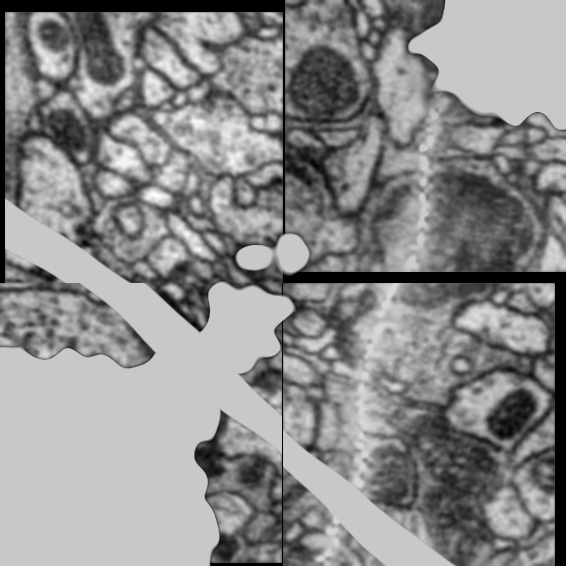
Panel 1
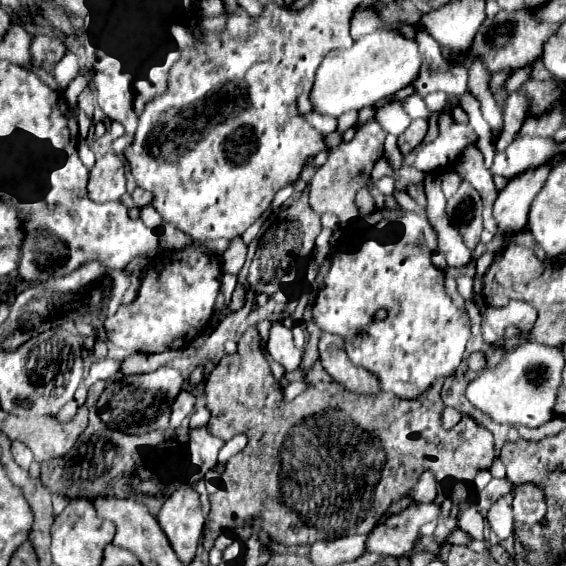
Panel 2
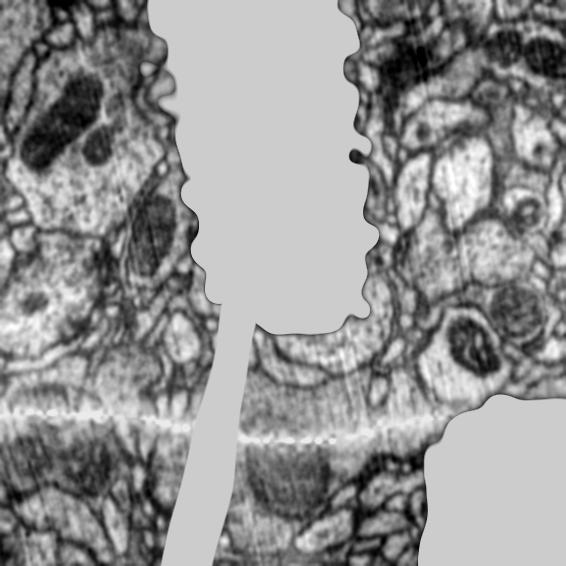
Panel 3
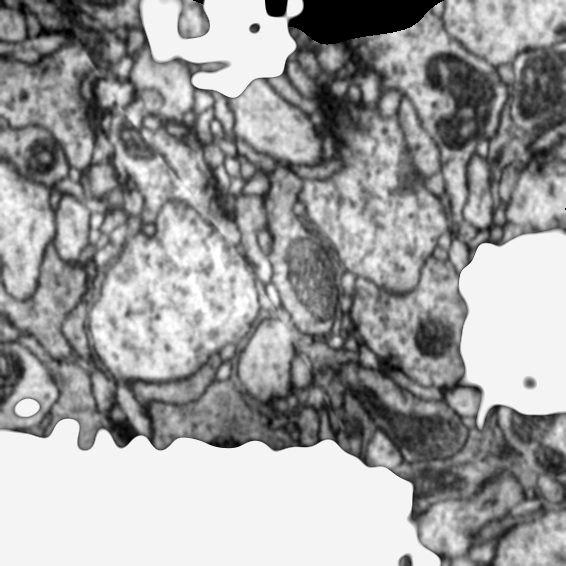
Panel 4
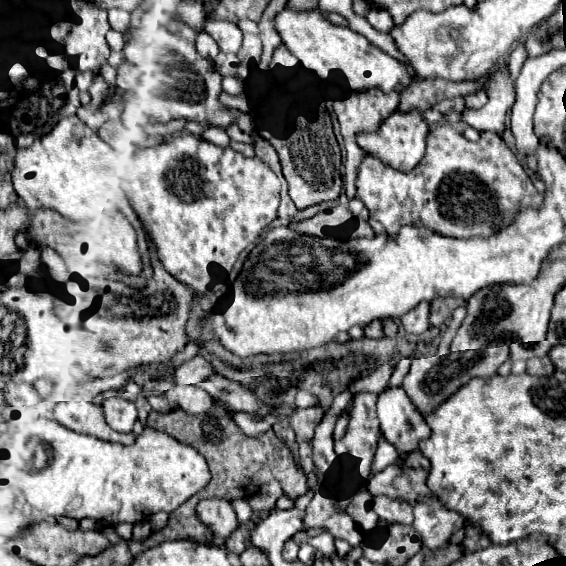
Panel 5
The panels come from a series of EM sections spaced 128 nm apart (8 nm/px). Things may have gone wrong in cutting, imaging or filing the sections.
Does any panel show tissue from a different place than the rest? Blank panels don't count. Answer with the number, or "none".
none

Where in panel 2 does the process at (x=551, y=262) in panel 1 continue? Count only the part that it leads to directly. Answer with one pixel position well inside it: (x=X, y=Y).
(x=326, y=555)

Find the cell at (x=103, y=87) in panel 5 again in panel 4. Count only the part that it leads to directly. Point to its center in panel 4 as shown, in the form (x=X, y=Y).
(x=98, y=179)

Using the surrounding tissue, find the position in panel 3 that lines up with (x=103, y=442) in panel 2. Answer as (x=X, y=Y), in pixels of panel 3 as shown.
(x=27, y=457)

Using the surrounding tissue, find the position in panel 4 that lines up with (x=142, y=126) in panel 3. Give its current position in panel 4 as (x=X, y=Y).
(x=313, y=172)

